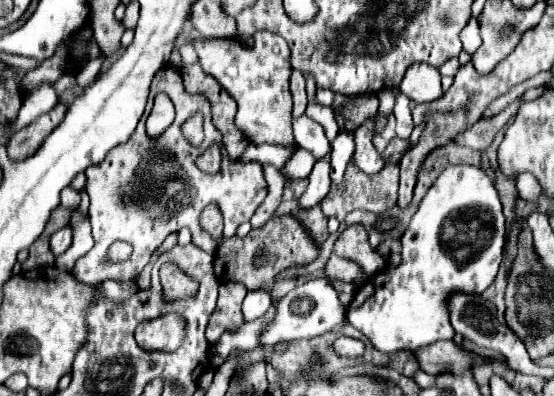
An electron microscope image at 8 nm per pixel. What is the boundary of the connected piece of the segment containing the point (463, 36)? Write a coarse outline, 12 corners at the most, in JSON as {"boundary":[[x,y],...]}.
{"boundary":[[474,17],[460,31],[462,51],[480,47],[480,27]]}

